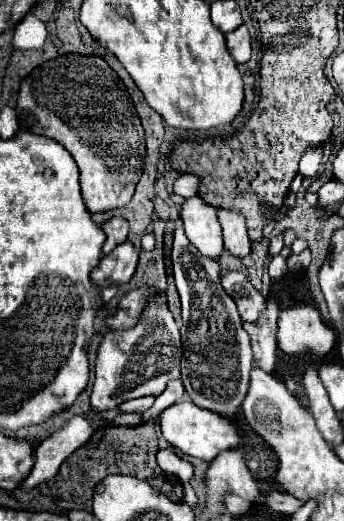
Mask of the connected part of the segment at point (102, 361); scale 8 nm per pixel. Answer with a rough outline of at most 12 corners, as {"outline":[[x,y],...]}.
{"outline":[[150,296],[98,348],[90,420],[180,378],[180,328]]}

